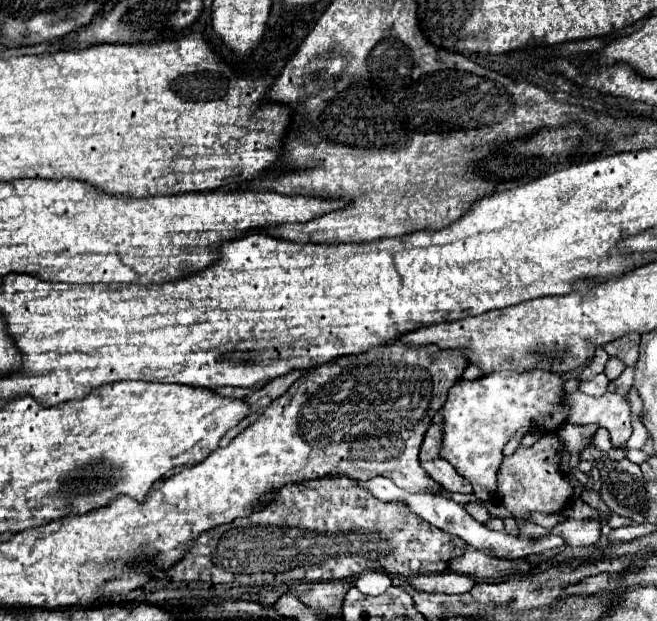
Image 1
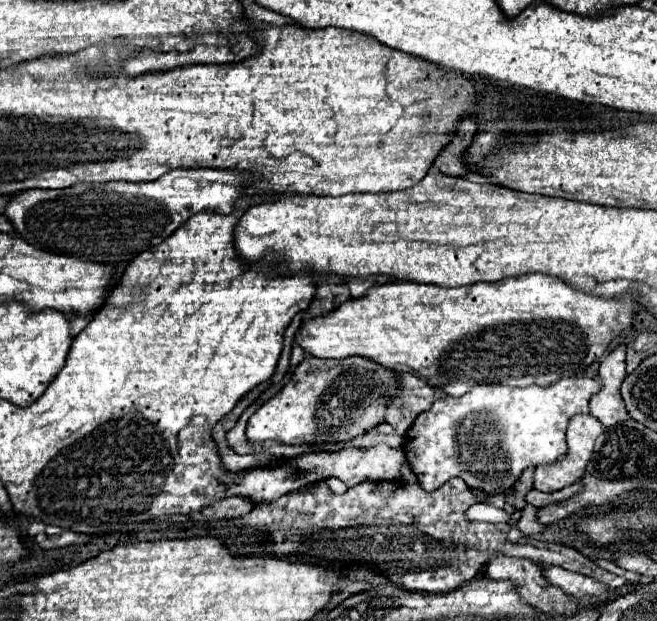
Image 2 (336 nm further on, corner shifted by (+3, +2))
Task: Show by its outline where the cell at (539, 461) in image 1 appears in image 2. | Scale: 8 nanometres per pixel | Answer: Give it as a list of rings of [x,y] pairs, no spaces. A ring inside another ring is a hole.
[[[579,413],[569,421],[567,427],[567,453],[551,465],[539,465],[535,469],[537,491],[559,491],[567,485],[577,483],[585,467],[591,461],[595,439],[603,433],[603,425],[591,413]]]

